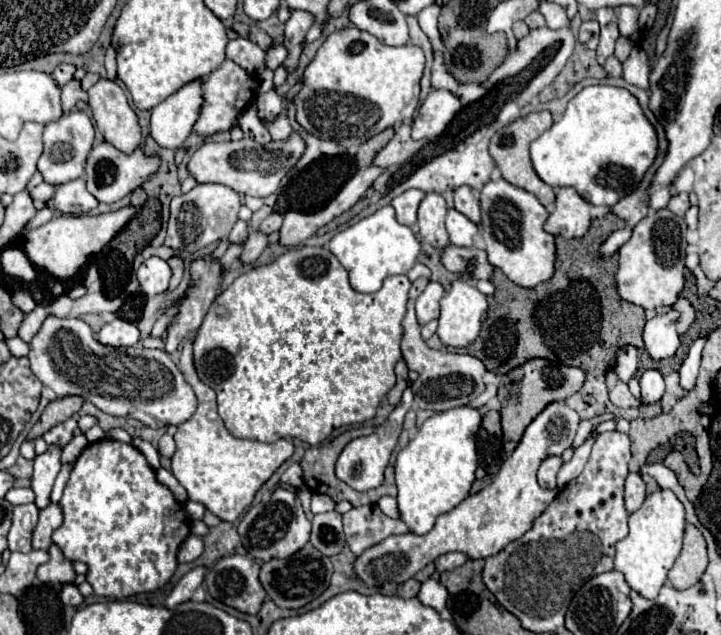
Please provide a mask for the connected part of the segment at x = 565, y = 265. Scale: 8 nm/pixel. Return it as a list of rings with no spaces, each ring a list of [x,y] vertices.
[[[607,214],[593,220],[591,232],[579,240],[557,236],[555,276],[539,288],[517,288],[507,280],[507,276],[495,270],[491,276],[495,294],[487,296],[489,316],[483,322],[477,340],[463,348],[463,352],[483,360],[485,368],[499,376],[531,358],[545,358],[557,364],[577,366],[587,374],[601,378],[615,366],[617,350],[623,344],[643,348],[641,330],[645,326],[645,312],[633,304],[623,304],[623,300],[615,296],[617,254],[605,258],[599,252],[607,236],[619,228],[625,228],[625,220],[615,214]]]

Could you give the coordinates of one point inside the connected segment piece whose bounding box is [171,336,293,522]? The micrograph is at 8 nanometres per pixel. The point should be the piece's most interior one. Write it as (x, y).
(221, 472)

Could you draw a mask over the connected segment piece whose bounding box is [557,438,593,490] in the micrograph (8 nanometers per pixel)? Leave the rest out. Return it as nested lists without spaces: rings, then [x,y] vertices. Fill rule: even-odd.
[[[593,438],[585,440],[585,444],[575,450],[573,458],[571,458],[565,466],[561,466],[561,470],[559,470],[559,474],[557,474],[557,486],[559,486],[559,490],[565,488],[571,480],[575,480],[575,476],[581,474],[585,462],[587,462],[587,454],[591,452],[591,444],[593,444]]]

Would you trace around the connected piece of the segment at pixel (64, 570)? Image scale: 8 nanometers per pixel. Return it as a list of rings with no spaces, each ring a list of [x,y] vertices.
[[[51,546],[49,548],[49,562],[41,564],[37,570],[37,578],[45,584],[67,584],[75,580],[75,570],[73,570],[73,562],[67,560],[61,552],[59,546]]]

